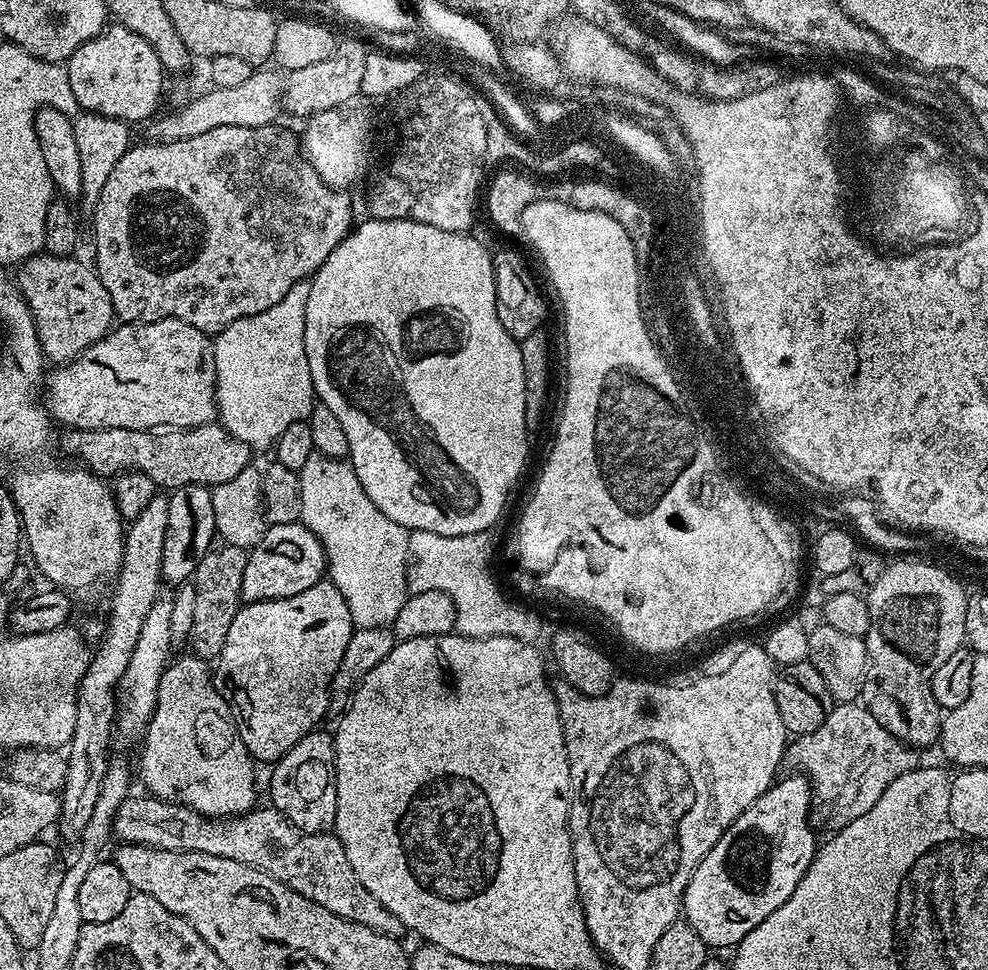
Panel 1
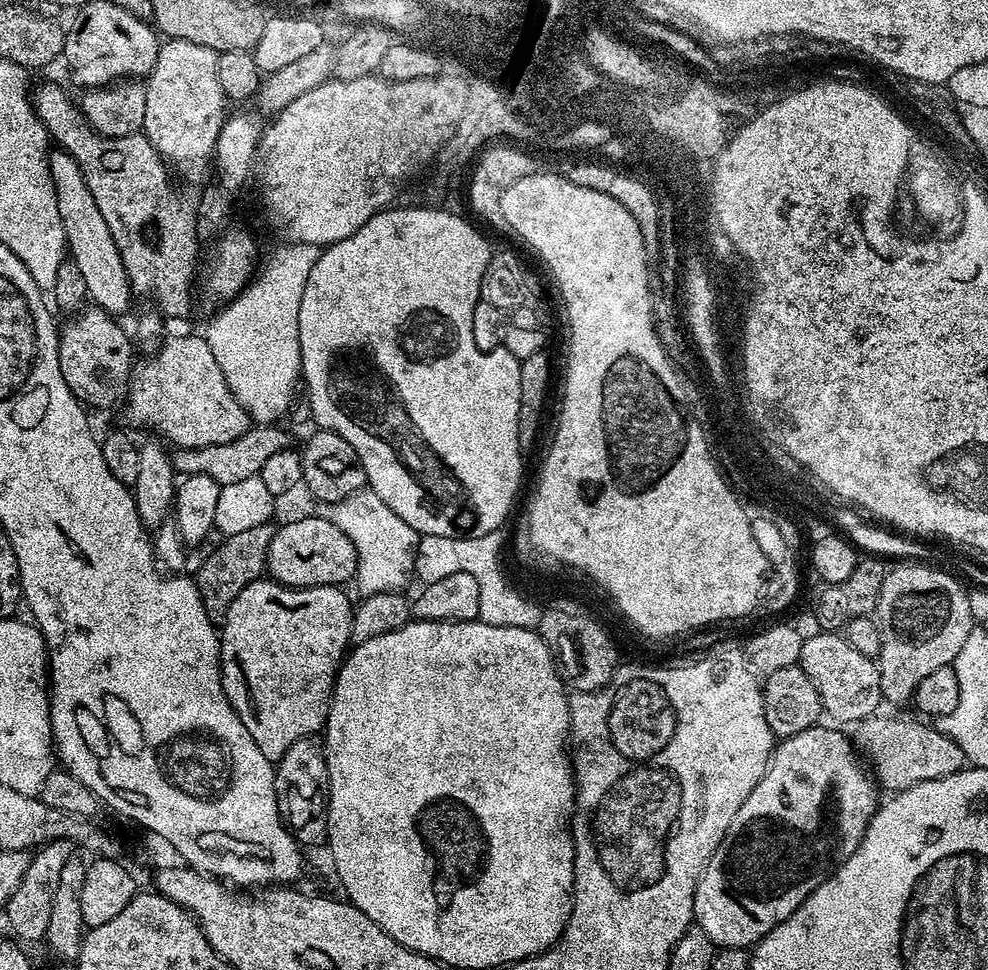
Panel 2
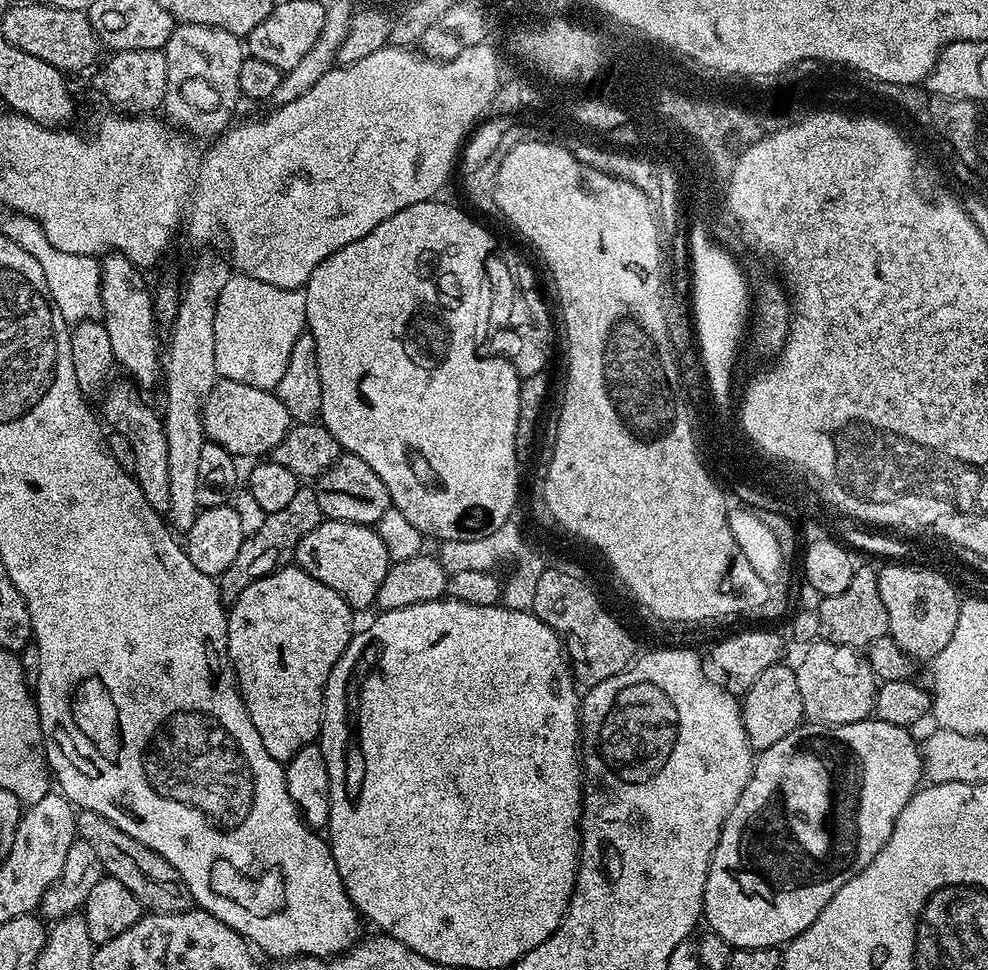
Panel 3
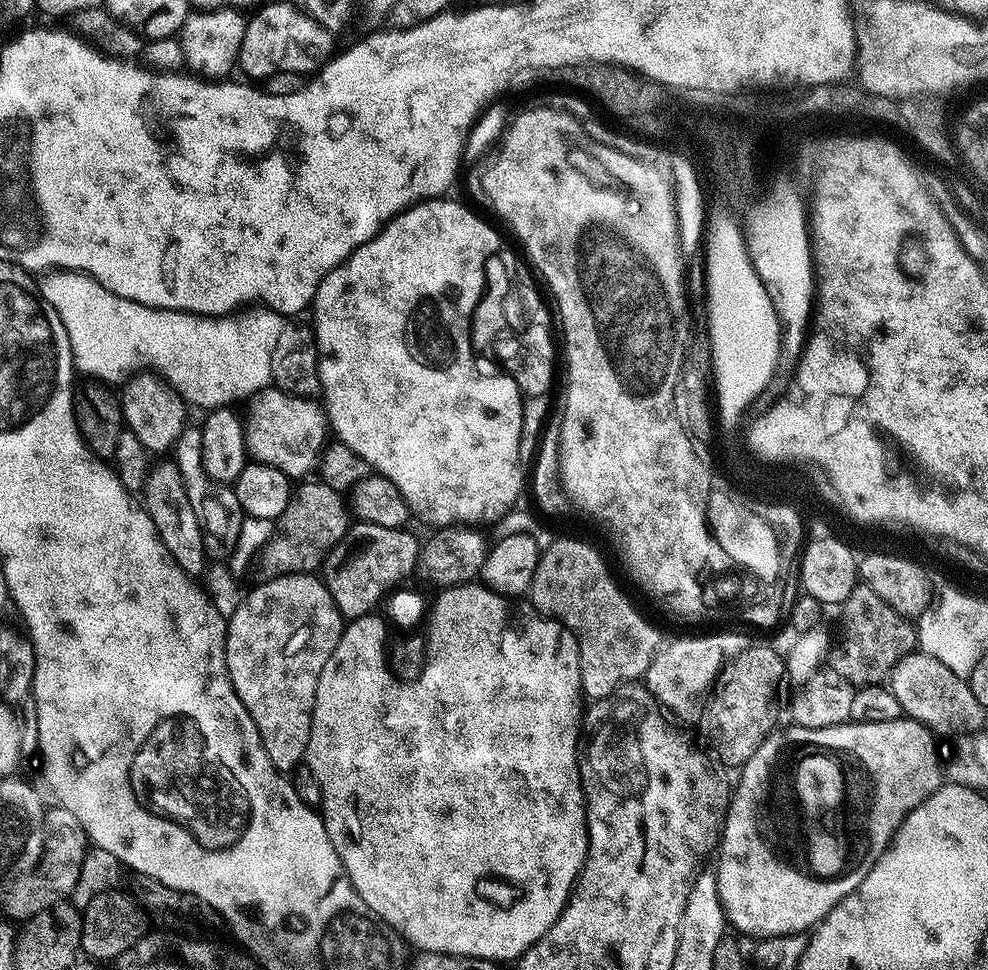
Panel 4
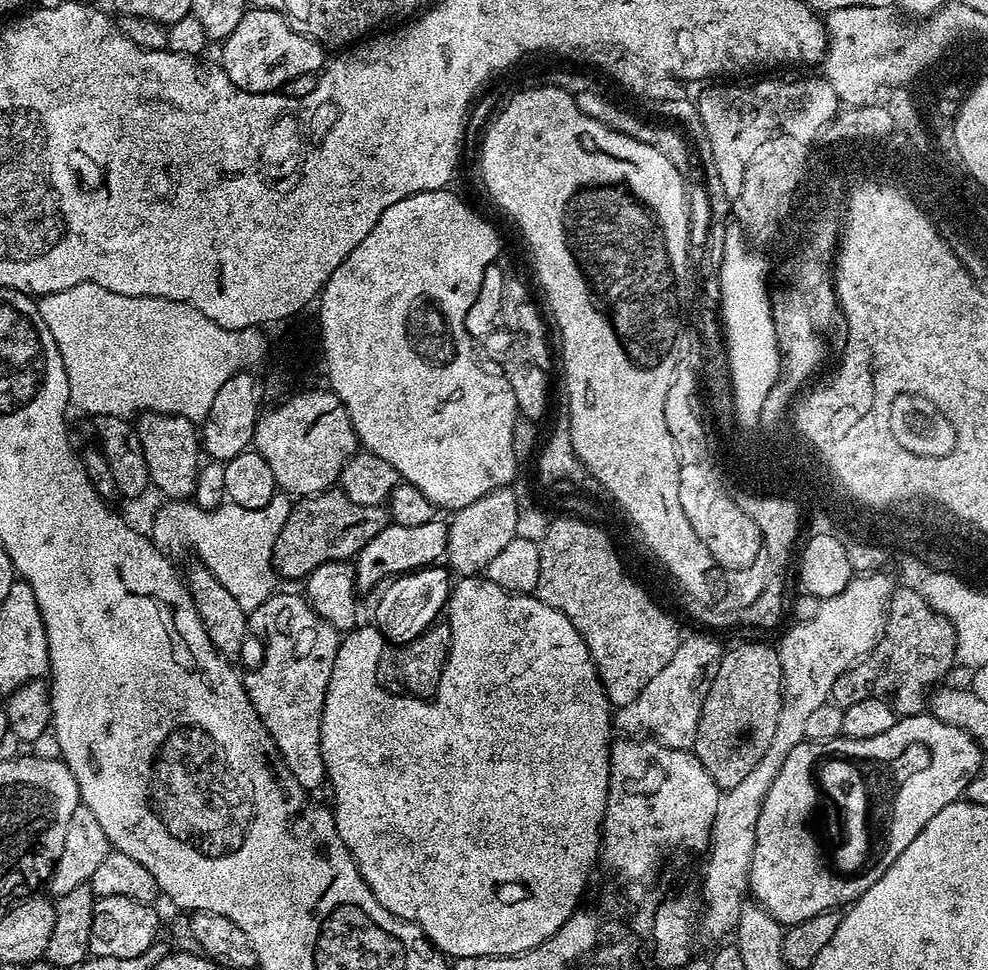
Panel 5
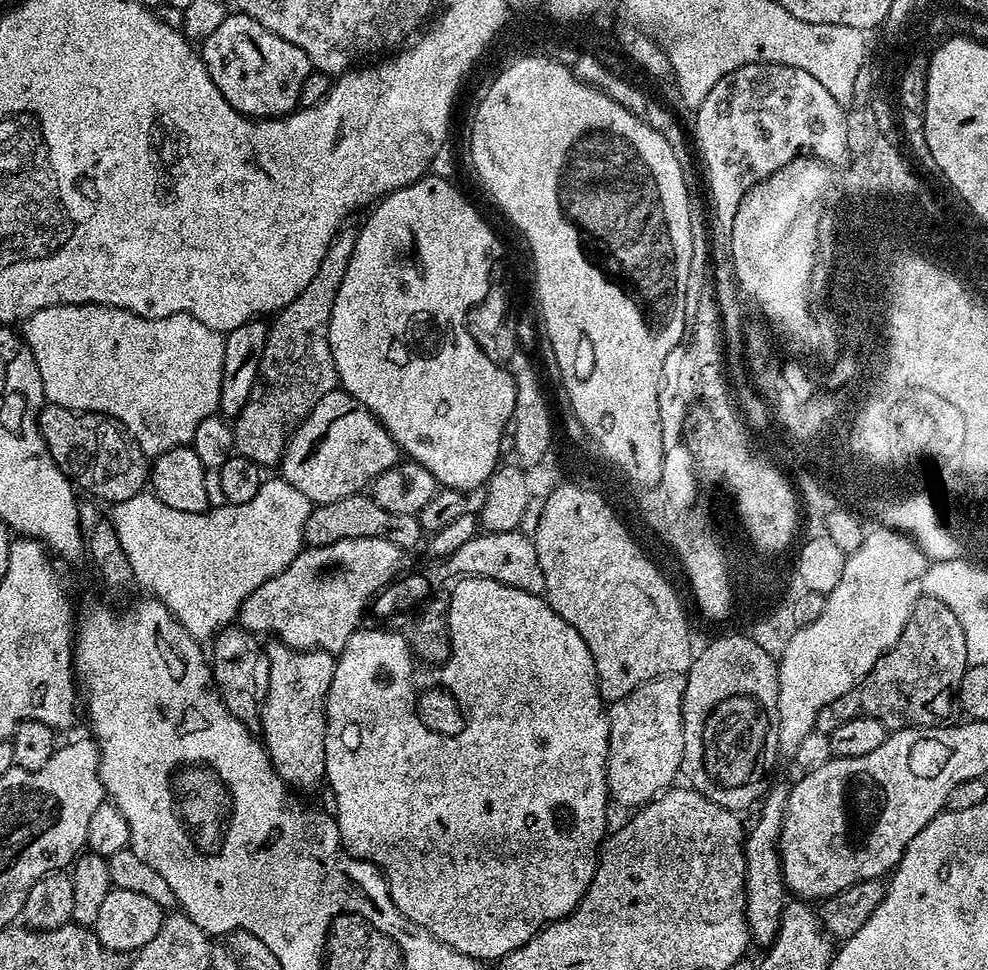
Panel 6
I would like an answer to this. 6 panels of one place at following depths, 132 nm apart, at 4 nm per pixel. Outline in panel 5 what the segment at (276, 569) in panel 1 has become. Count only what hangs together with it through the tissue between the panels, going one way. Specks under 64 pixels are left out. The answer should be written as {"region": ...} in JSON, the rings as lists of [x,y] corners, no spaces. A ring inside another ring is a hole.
{"region":[[[443,519],[422,522],[422,526],[402,526],[389,523],[354,558],[357,589],[379,589],[385,582],[416,569],[435,565],[445,559],[448,550],[448,526]]]}

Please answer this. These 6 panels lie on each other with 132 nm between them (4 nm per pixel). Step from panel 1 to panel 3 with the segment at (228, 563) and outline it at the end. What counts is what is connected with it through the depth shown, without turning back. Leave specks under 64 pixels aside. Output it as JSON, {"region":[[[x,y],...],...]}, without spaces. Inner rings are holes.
{"region":[[[302,486],[298,494],[294,494],[294,502],[290,502],[286,510],[267,513],[262,528],[252,535],[245,535],[234,562],[218,577],[220,598],[225,605],[233,604],[238,594],[242,594],[246,586],[250,586],[250,582],[269,576],[277,568],[285,567],[295,557],[298,542],[302,542],[302,538],[310,534],[310,530],[314,530],[314,526],[318,526],[321,519],[318,492],[312,486]]]}

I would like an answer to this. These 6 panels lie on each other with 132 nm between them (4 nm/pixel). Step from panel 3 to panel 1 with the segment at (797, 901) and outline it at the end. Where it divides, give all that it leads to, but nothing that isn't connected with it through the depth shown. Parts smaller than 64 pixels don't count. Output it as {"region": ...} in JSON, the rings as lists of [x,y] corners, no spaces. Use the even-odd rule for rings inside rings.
{"region":[[[788,774],[788,777],[777,779],[762,794],[762,798],[755,800],[740,817],[725,830],[718,838],[716,845],[702,858],[702,862],[694,870],[690,882],[684,891],[682,905],[683,919],[706,942],[709,949],[735,949],[736,945],[758,926],[758,922],[766,922],[790,894],[802,882],[802,874],[810,866],[818,851],[817,833],[810,823],[810,809],[812,807],[812,787],[799,774]]]}

